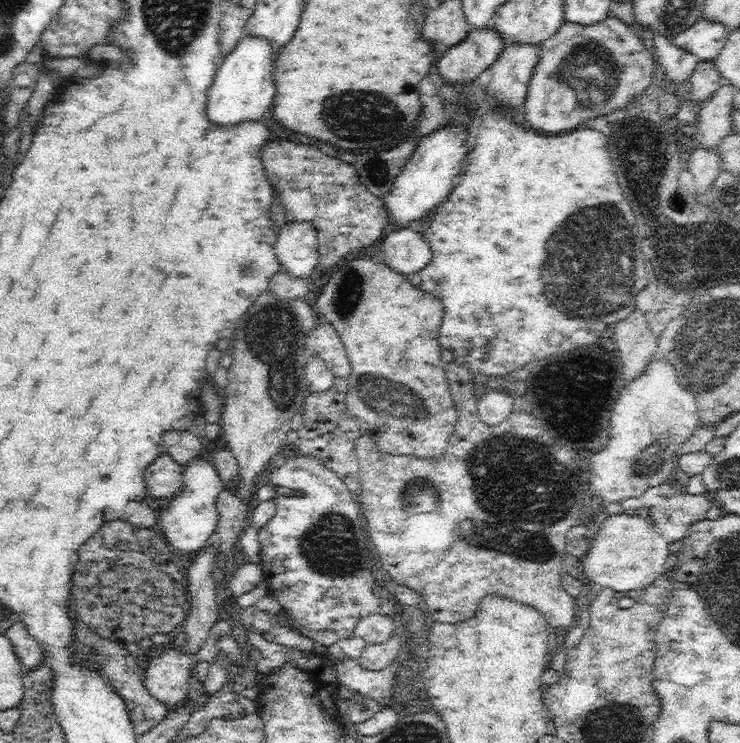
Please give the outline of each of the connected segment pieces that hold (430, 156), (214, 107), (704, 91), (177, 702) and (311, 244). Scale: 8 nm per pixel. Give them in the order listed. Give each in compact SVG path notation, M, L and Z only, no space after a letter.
M444 124L430 135L419 137L410 161L392 183L392 190L383 198L392 224L398 224L400 228L420 227L420 220L428 216L428 211L448 196L452 180L467 158L467 134L469 130L464 125Z
M246 34L232 52L224 55L215 72L207 97L208 120L220 126L230 126L248 120L259 121L272 108L275 97L273 76L276 54L271 41L263 36Z
M714 60L699 61L690 76L690 92L692 103L702 105L712 98L718 88L721 88L722 76Z
M172 643L159 656L144 663L144 686L149 693L170 709L180 707L188 694L188 662L186 652Z
M286 222L277 232L274 250L283 270L309 278L319 264L318 232L310 222Z

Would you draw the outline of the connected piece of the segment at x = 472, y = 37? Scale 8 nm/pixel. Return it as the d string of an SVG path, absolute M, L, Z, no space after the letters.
M493 28L472 29L460 44L438 52L438 72L448 84L472 82L498 60L504 48L506 40Z

